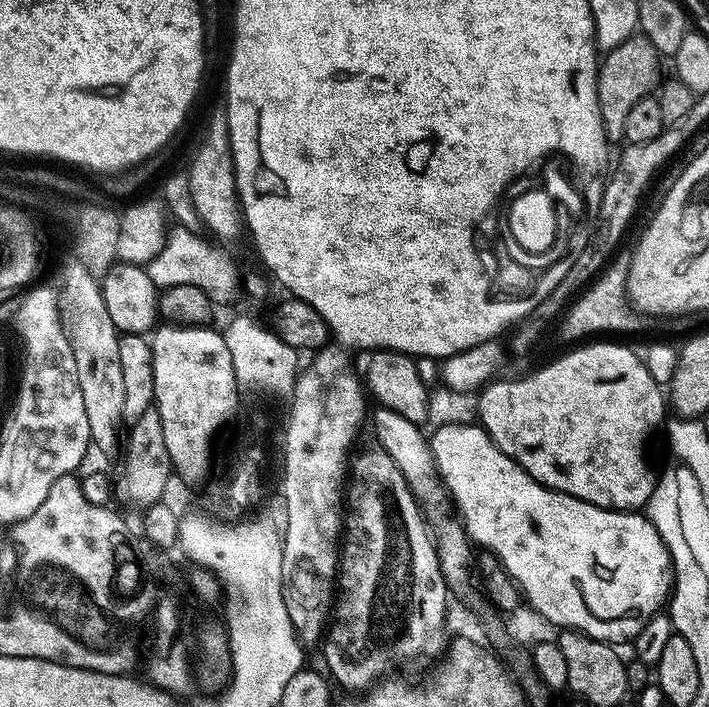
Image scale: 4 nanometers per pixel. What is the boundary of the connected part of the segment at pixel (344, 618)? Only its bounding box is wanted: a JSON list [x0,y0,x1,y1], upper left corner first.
[322,446,450,690]

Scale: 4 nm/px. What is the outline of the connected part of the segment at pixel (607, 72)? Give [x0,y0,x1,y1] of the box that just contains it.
[598,34,662,138]

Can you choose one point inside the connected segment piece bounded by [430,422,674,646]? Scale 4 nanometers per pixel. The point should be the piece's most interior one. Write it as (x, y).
(595, 570)

